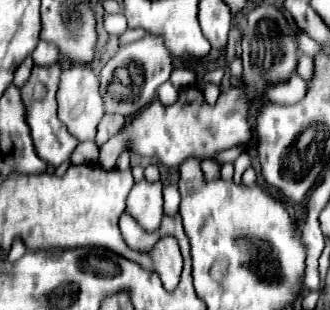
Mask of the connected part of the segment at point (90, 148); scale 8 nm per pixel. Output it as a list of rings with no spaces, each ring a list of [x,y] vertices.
[[[79,143],[77,149],[73,151],[71,155],[71,163],[95,163],[99,157],[99,151],[97,151],[97,145],[95,143]]]

